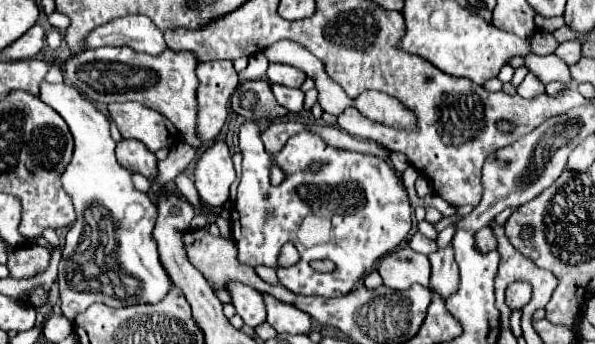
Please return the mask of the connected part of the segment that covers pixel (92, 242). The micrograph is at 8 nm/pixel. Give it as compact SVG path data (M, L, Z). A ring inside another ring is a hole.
M43 80L39 84L39 98L63 116L75 138L73 160L61 178L77 214L75 224L65 236L57 276L63 314L73 320L73 316L93 302L123 308L163 300L171 280L159 262L153 240L157 208L147 194L133 188L131 172L117 162L107 116L77 88L65 82L51 84Z

